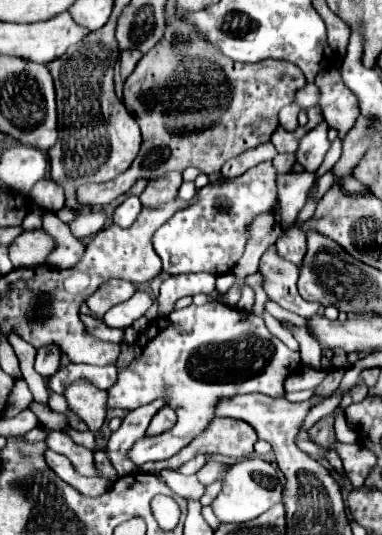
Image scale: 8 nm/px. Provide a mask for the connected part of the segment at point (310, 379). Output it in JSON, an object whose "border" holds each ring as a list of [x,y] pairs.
{"border":[[[302,365],[298,373],[292,373],[292,377],[288,377],[286,383],[286,391],[302,391],[302,389],[314,389],[320,385],[320,381],[324,379],[322,371],[316,371],[312,367]]]}

